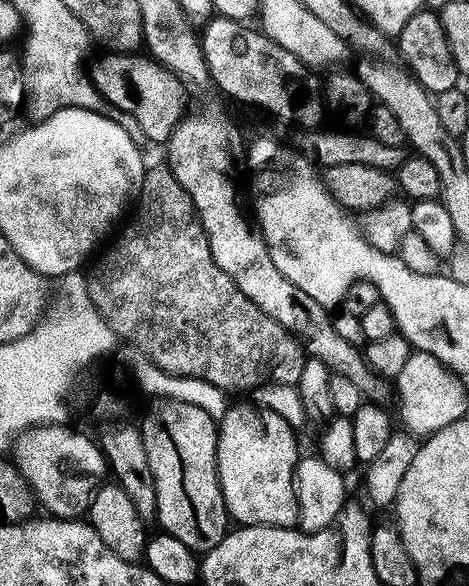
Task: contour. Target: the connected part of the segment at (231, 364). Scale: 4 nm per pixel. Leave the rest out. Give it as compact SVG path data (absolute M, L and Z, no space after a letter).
M152 165L147 168L140 192L135 196L135 203L136 208L133 209L128 224L121 229L120 236L104 252L100 251L95 256L96 264L90 269L88 267L86 271L90 301L94 305L94 309L98 309L102 321L106 321L106 325L110 325L117 340L124 342L125 339L126 342L133 343L141 351L139 354L143 358L150 360L155 367L166 373L181 375L187 379L201 379L210 385L221 387L226 393L244 391L247 387L259 389L265 385L278 383L296 384L302 377L306 358L304 348L290 332L282 329L282 325L278 325L278 321L266 317L266 313L262 313L262 309L258 309L258 305L254 305L254 301L250 301L250 297L246 297L246 293L242 293L242 289L238 289L238 285L234 285L234 281L230 281L230 277L226 277L226 273L222 273L222 269L218 269L218 265L210 253L208 234L202 229L200 218L194 209L194 201L190 201L190 197L184 192L182 185L178 185L178 181L172 175L172 170L167 165L160 165L160 167Z

